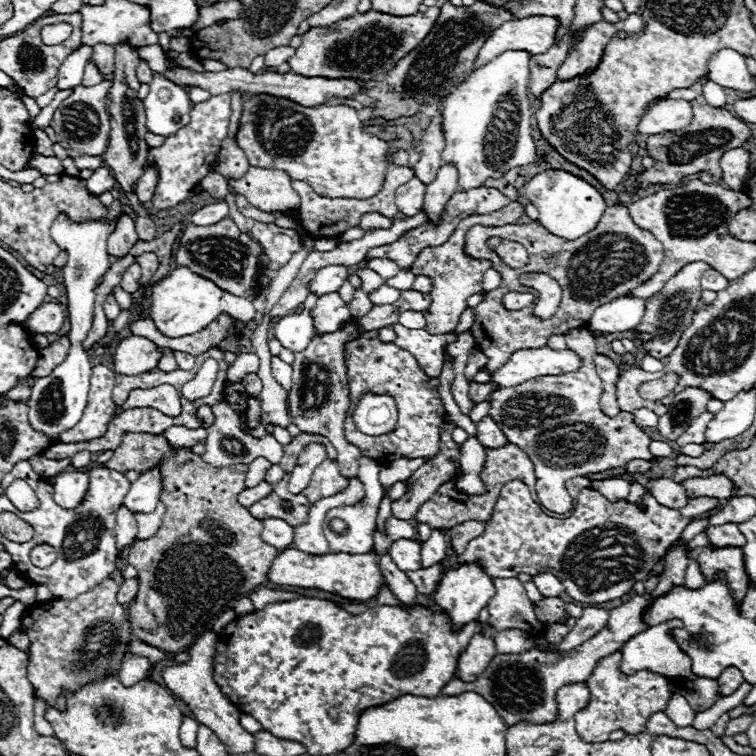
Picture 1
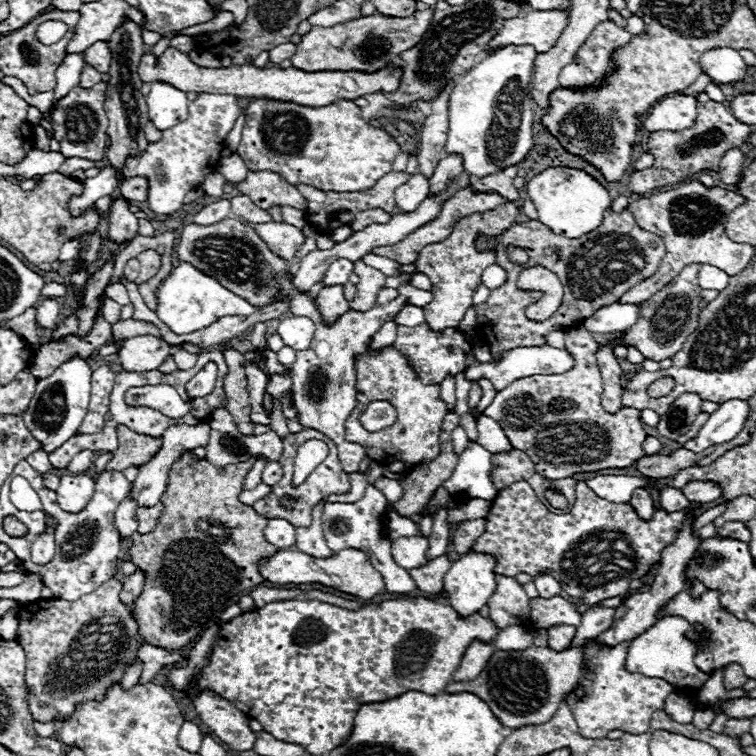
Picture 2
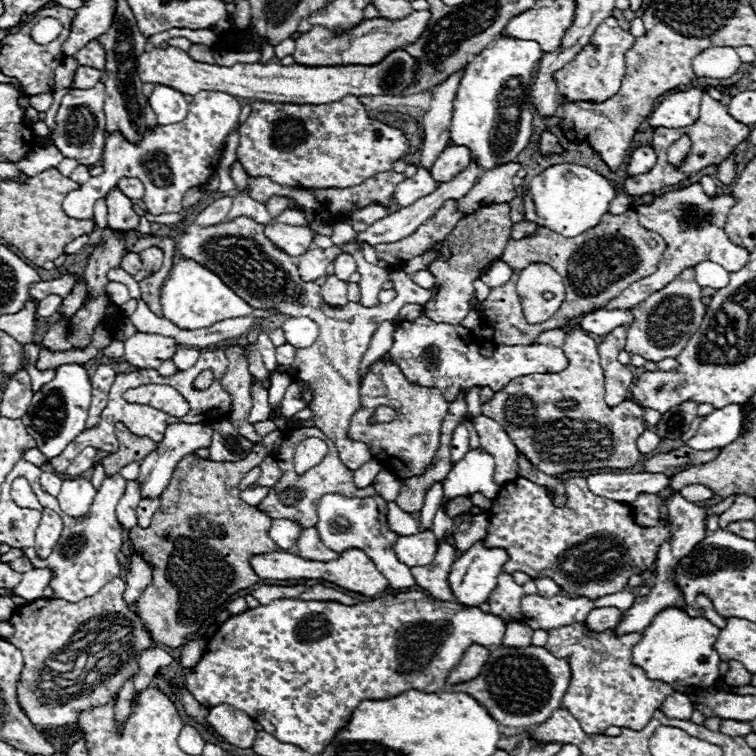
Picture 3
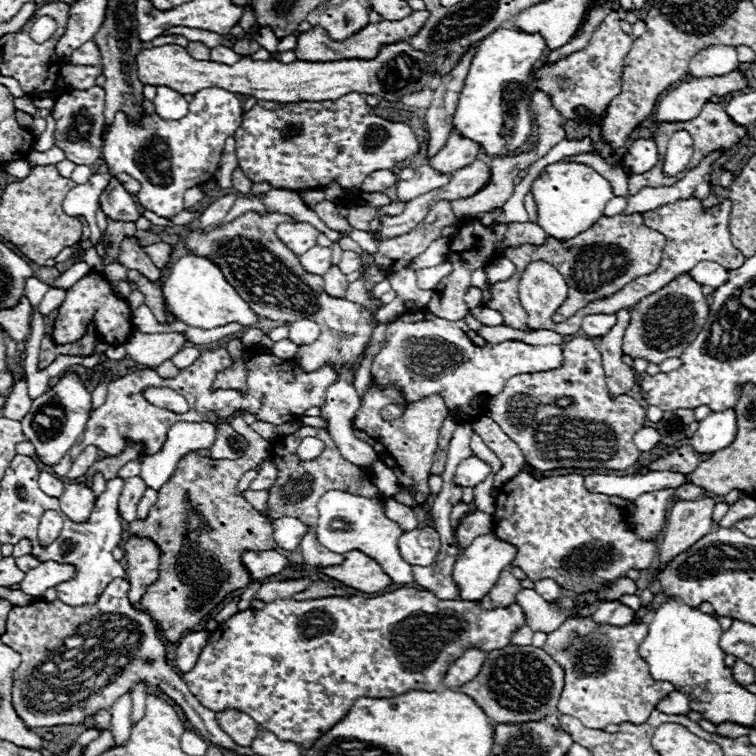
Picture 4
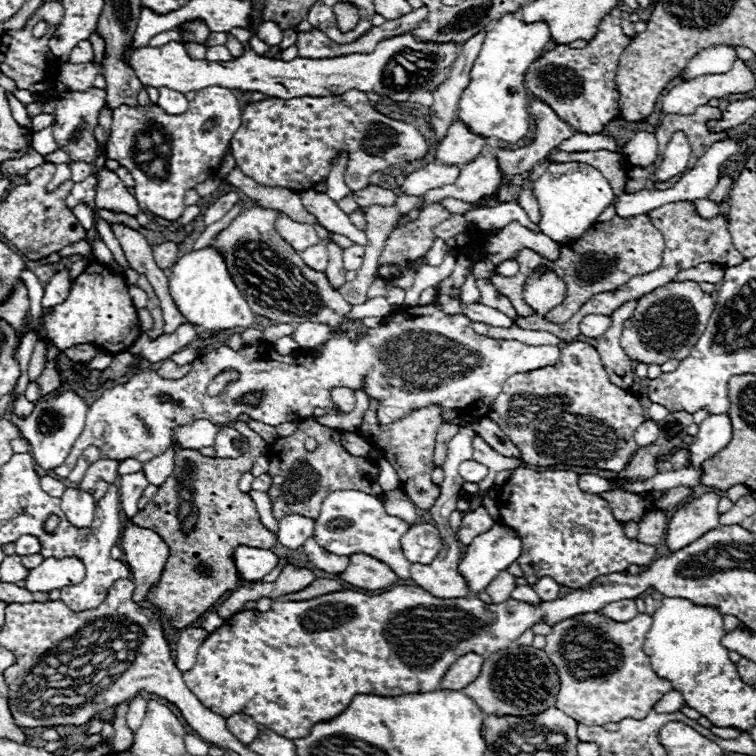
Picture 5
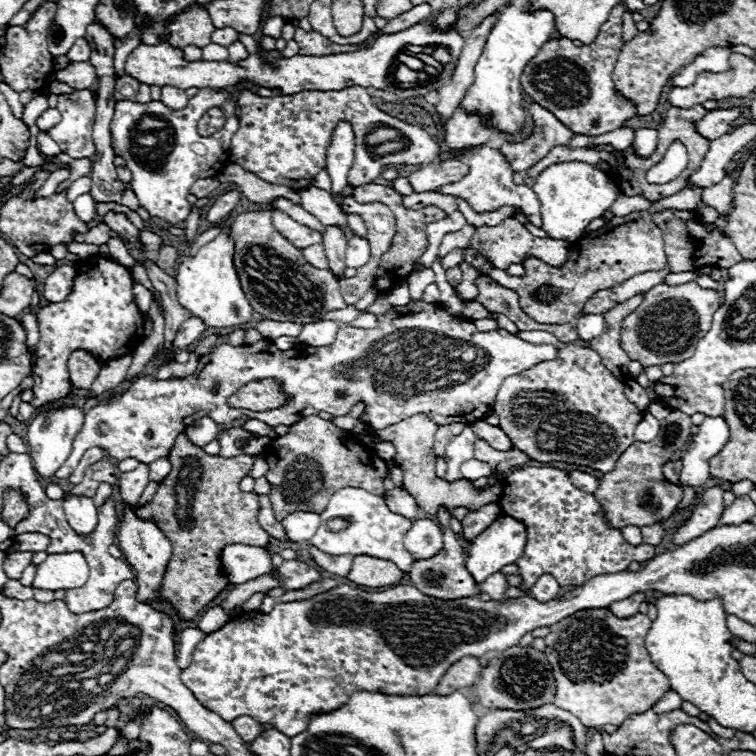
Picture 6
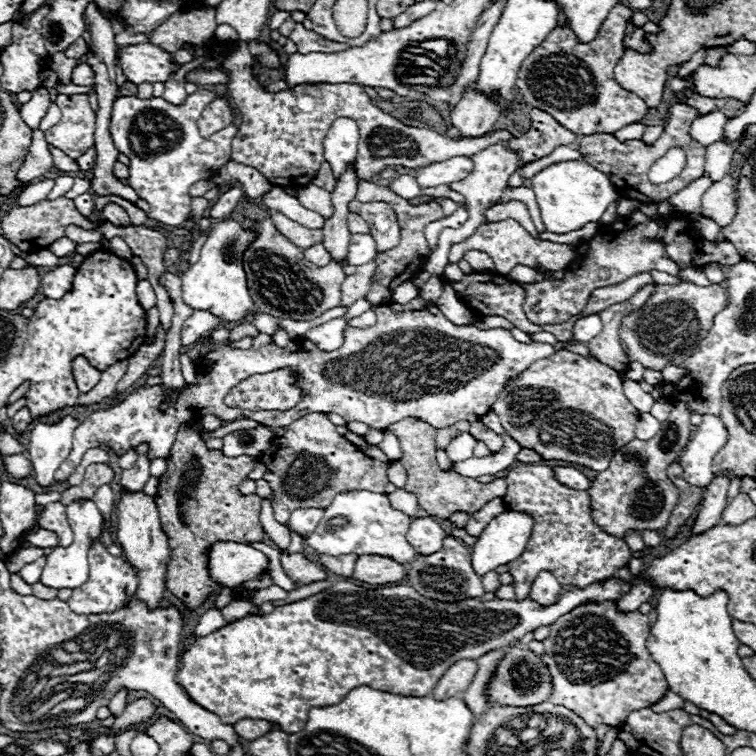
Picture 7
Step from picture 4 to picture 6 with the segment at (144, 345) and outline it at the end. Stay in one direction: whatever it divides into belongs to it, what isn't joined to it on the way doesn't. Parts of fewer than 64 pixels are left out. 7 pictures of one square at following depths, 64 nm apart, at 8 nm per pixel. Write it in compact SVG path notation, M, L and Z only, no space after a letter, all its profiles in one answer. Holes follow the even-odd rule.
M188 318L182 326L180 332L174 338L174 350L184 350L190 344L194 344L196 340L200 340L200 334L206 330L204 322L198 318Z

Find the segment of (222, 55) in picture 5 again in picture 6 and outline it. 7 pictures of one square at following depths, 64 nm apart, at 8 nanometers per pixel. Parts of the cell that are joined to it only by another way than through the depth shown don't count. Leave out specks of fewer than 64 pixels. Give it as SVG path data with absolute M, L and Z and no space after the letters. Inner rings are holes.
M208 44L206 48L202 48L202 60L208 60L208 62L222 62L227 60L228 50L224 46L218 46L218 44Z

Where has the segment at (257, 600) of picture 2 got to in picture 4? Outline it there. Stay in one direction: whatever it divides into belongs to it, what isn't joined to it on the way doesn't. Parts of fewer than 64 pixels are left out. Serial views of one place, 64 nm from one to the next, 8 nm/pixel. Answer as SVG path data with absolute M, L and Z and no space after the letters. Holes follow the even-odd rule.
M306 578L302 580L286 580L286 582L268 582L262 584L260 590L256 592L256 600L262 602L272 602L272 600L280 600L280 598L290 598L298 592L304 592L310 586L310 582Z

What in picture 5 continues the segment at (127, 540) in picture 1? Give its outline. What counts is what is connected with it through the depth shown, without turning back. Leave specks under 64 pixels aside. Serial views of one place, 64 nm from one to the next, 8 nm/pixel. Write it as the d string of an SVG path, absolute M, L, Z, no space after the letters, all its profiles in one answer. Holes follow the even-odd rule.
M136 472L136 474L120 476L118 482L120 482L120 506L122 506L122 512L128 518L134 518L138 514L138 500L140 500L144 488L148 486L148 480L144 478L142 472Z

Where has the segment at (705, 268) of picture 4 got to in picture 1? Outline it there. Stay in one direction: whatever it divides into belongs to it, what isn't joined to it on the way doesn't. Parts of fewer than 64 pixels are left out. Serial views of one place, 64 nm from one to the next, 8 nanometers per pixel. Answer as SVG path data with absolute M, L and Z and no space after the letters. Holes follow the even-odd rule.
M716 270L704 272L704 276L702 276L702 288L704 288L704 290L720 292L720 290L724 290L726 286L728 286L728 280L726 280L720 272L716 272Z

